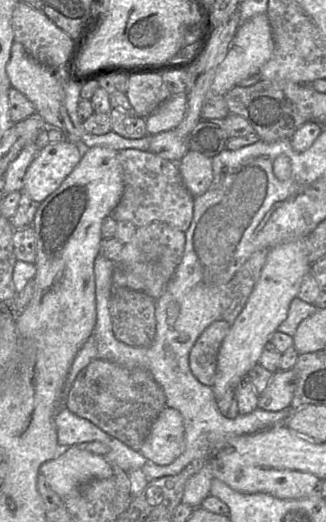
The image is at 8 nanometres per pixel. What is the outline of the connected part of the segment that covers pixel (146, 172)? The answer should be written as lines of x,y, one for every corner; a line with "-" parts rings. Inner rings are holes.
124,149
117,152
123,173
123,194
110,216
117,222
129,221
137,228
153,222
167,223
185,232
193,218
194,197
188,191
180,174
178,162
164,159
149,150

